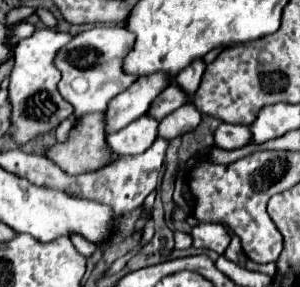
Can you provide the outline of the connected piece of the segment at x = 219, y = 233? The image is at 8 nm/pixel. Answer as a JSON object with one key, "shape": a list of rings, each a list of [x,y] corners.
{"shape":[[[197,224],[189,234],[193,238],[193,248],[205,248],[223,254],[229,246],[229,234],[221,224]]]}

